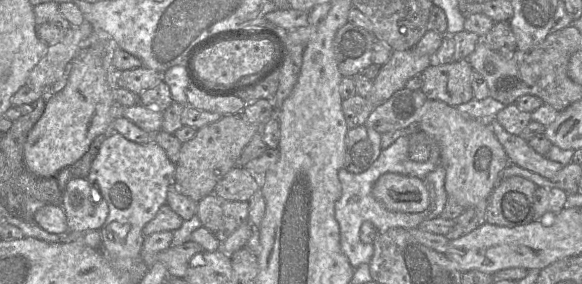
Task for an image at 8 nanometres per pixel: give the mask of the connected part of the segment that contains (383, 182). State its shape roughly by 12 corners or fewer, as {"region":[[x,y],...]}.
{"region":[[385,173],[371,193],[387,210],[429,205],[422,179]]}

